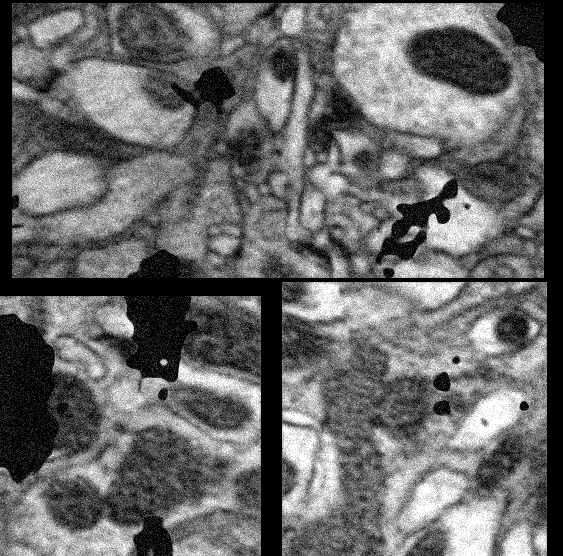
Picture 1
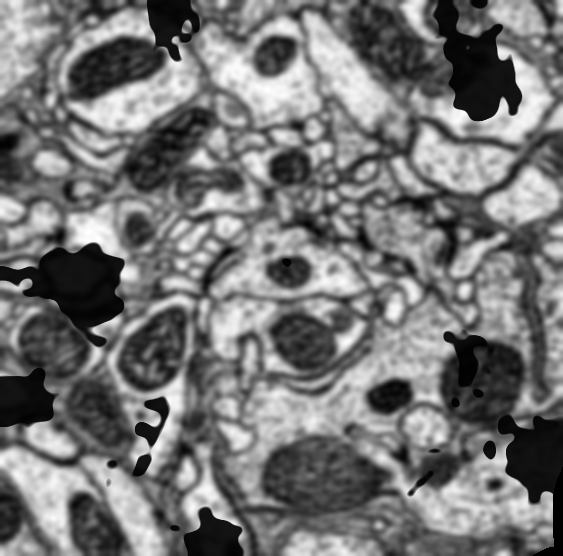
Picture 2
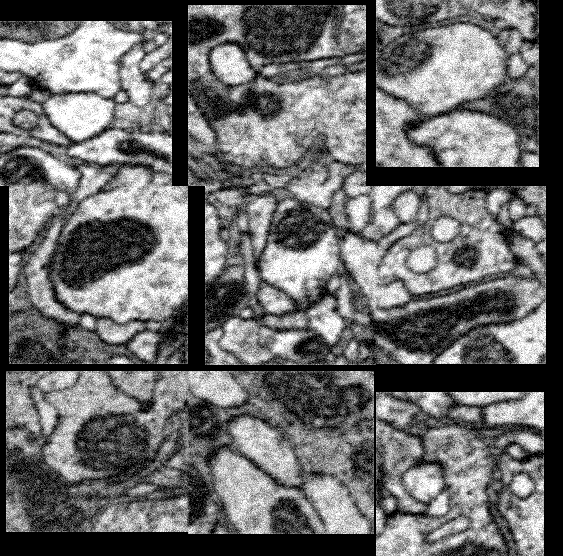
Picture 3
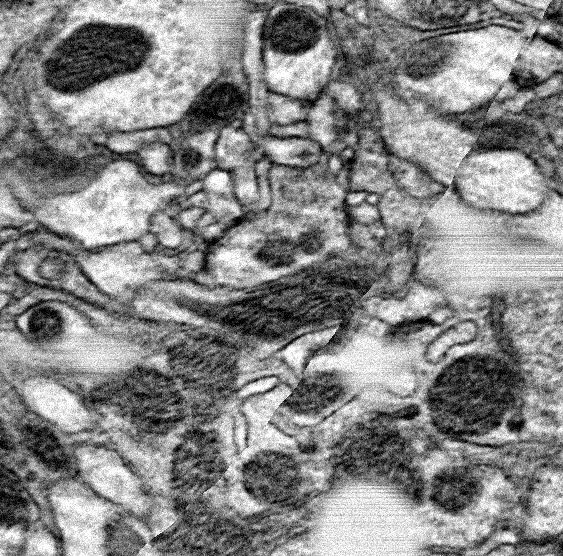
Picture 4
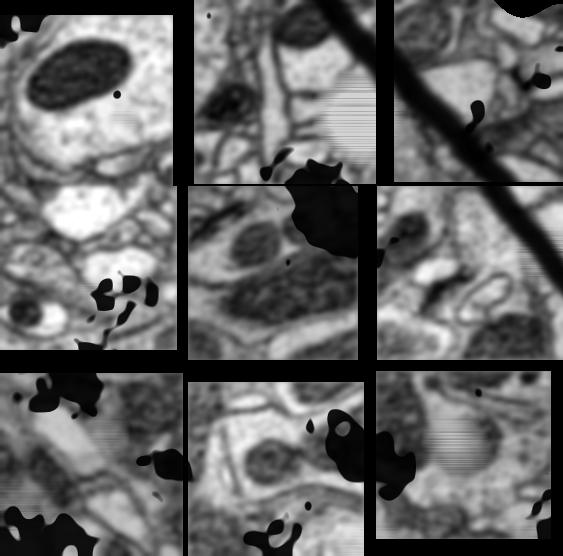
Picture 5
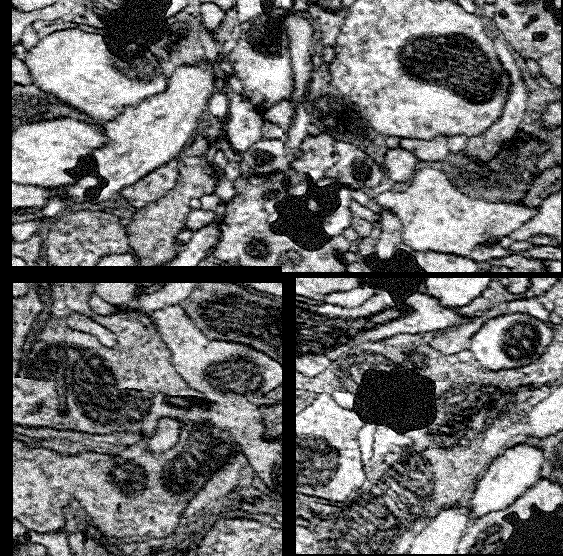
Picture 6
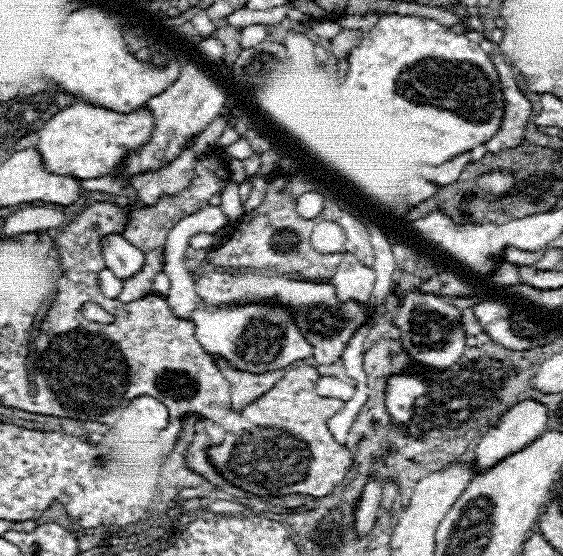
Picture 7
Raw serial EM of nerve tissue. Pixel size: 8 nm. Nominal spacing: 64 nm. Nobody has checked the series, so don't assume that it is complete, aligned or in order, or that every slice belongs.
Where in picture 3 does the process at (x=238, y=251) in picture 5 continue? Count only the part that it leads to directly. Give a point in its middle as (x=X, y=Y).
(x=480, y=249)

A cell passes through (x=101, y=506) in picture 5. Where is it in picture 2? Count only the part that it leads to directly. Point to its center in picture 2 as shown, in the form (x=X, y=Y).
(x=41, y=433)

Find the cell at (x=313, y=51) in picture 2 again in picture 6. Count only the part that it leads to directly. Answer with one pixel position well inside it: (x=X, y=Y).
(x=149, y=134)

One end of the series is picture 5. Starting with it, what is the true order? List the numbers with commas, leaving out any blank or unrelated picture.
5, 1, 4, 6, 3, 7, 2

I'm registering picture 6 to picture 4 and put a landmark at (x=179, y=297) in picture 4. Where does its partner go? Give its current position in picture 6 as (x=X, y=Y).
(x=390, y=311)

